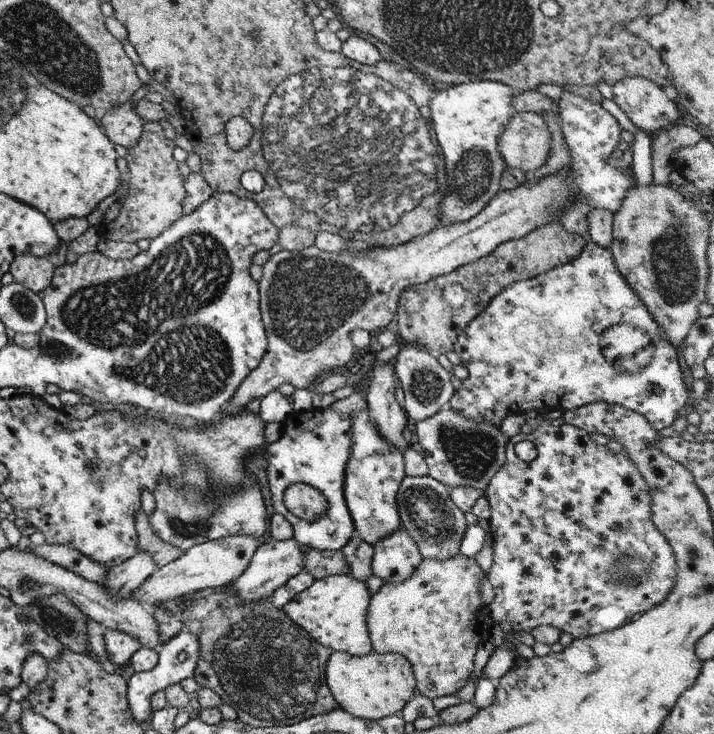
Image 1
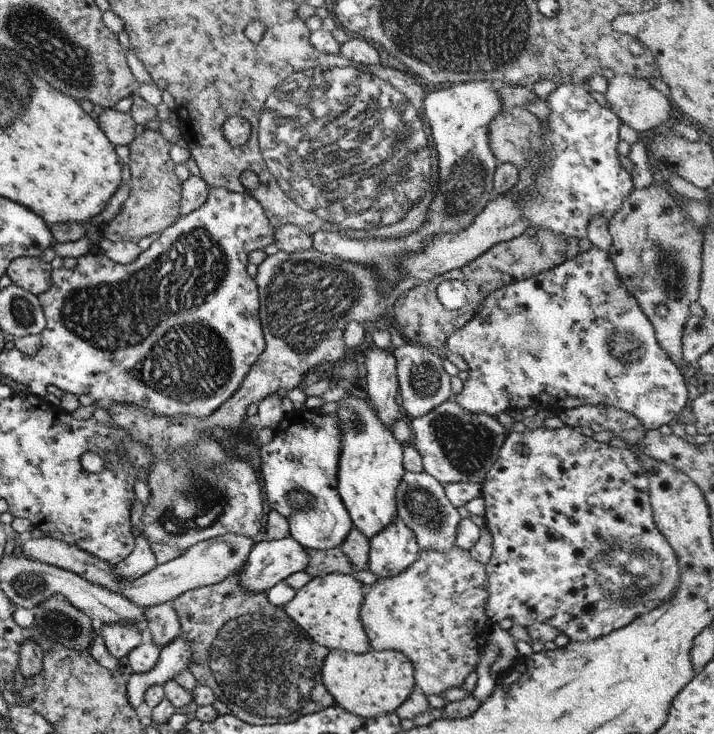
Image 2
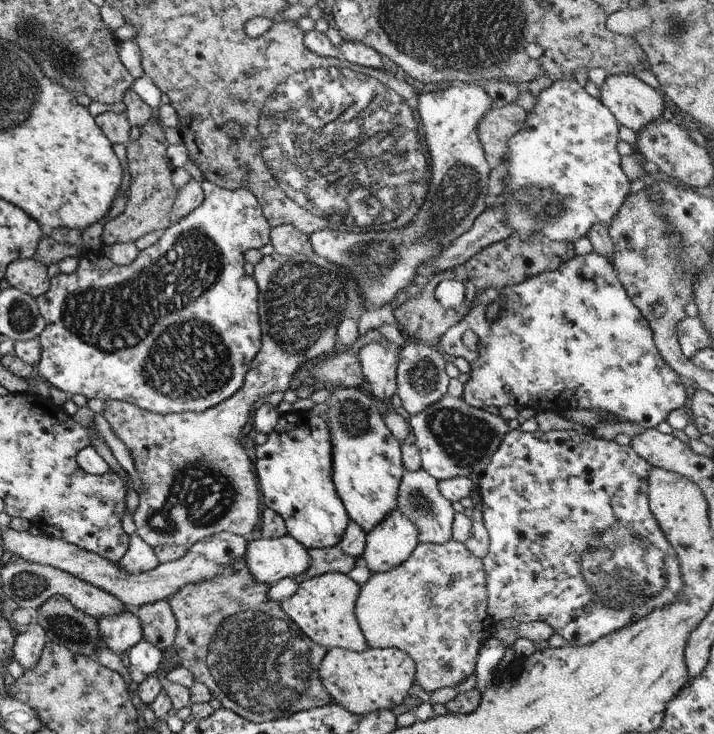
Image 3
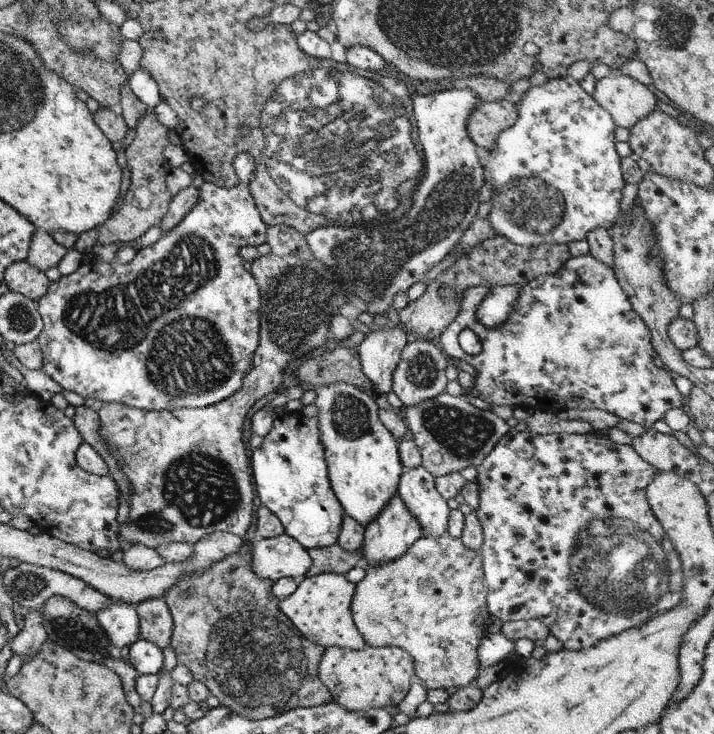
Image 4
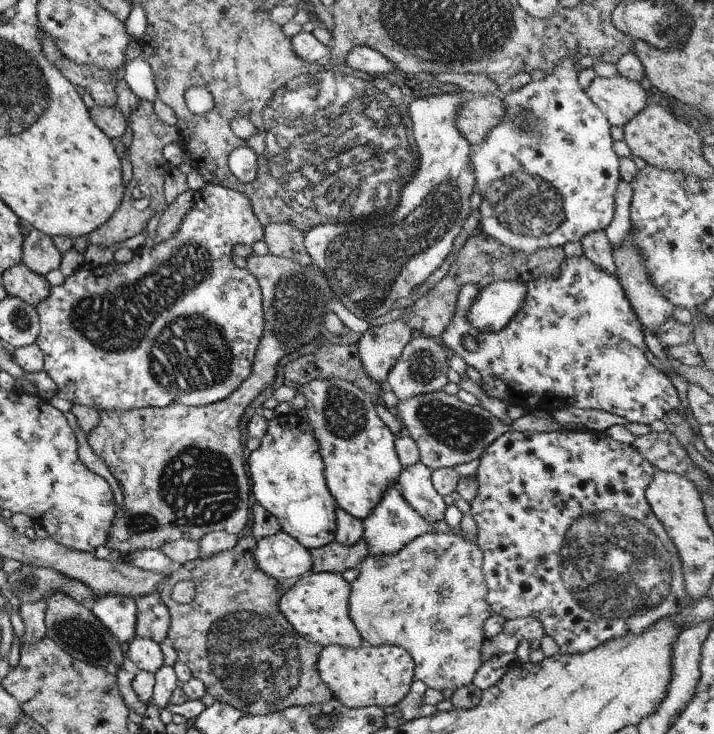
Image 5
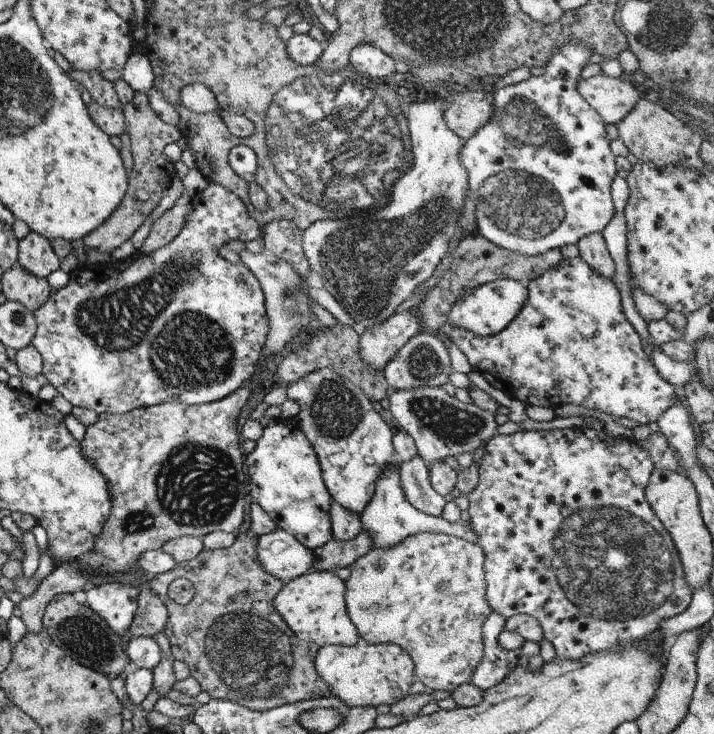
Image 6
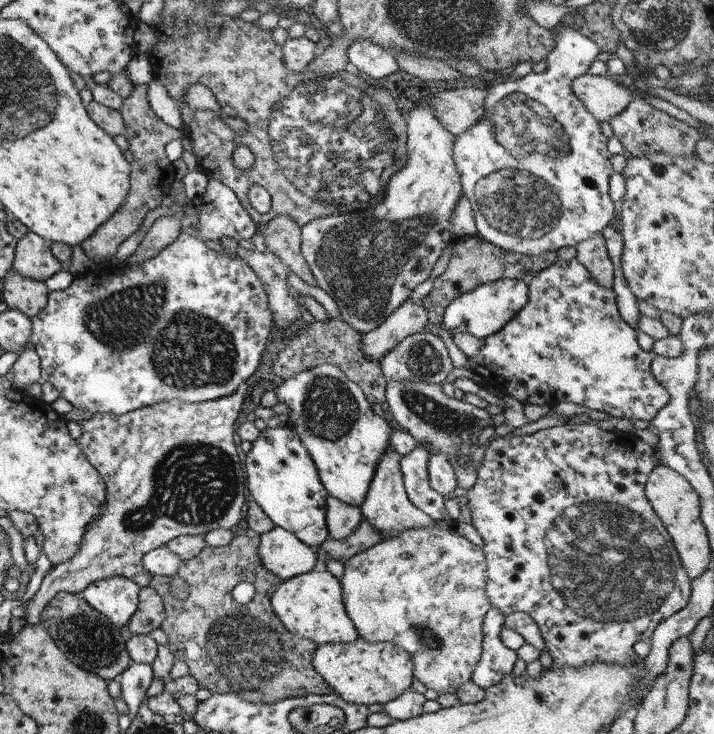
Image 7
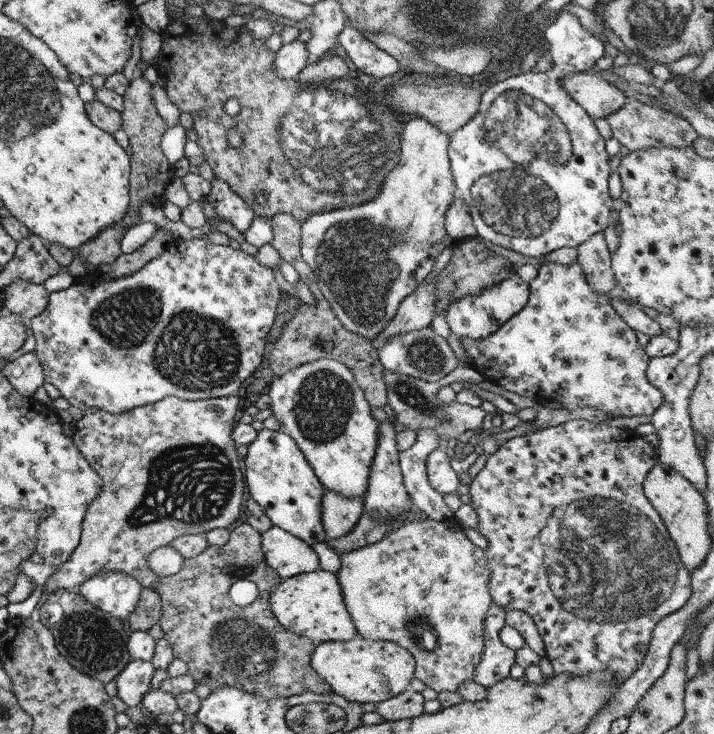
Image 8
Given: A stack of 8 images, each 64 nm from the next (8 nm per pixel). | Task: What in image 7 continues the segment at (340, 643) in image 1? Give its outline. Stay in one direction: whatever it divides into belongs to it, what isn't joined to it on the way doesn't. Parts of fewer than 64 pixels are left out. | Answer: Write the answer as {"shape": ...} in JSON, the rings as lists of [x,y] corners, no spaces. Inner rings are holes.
{"shape":[[[323,567],[310,569],[309,572],[282,581],[270,596],[270,604],[285,629],[297,638],[310,640],[316,646],[347,644],[358,637],[343,606],[341,584],[337,577]]]}

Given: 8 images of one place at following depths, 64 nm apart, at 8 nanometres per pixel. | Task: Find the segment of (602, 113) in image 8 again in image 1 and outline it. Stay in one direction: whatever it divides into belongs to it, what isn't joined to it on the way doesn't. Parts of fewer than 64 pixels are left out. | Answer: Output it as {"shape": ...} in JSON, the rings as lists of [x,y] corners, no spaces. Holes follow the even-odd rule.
{"shape":[[[641,76],[623,78],[611,86],[613,92],[613,102],[619,106],[619,110],[629,118],[635,128],[643,130],[645,133],[655,132],[668,124],[672,124],[681,116],[681,109],[676,103],[671,101],[661,87]]]}

